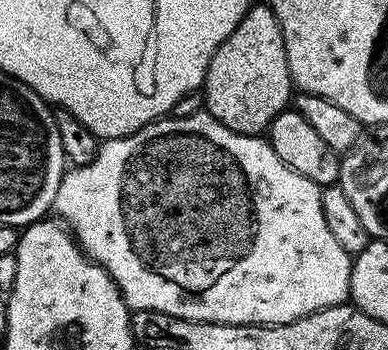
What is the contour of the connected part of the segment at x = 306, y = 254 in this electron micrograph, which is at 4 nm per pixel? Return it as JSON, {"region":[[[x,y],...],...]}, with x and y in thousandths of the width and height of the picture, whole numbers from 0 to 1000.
{"region":[[[523,314],[495,326],[485,337],[420,337],[399,343],[397,351],[371,360],[361,374],[343,377],[338,389],[325,389],[317,400],[276,400],[260,414],[247,440],[247,451],[237,463],[227,463],[227,474],[206,474],[204,480],[183,477],[178,489],[162,500],[155,520],[155,543],[144,543],[144,566],[134,597],[137,614],[147,620],[157,637],[180,654],[201,700],[211,706],[211,717],[232,734],[242,751],[263,763],[273,780],[299,806],[299,817],[312,829],[314,849],[325,854],[325,877],[338,886],[412,886],[423,897],[443,897],[464,909],[485,909],[487,914],[534,914],[536,920],[608,920],[611,926],[729,926],[732,920],[753,920],[771,914],[778,903],[804,897],[814,886],[835,886],[845,874],[866,874],[869,869],[889,869],[902,857],[902,757],[907,737],[892,723],[876,691],[866,691],[866,680],[845,657],[845,643],[835,626],[835,589],[825,583],[830,563],[830,537],[804,523],[794,509],[784,509],[784,497],[763,497],[763,486],[753,486],[732,463],[722,463],[722,451],[711,451],[711,440],[701,429],[701,417],[678,397],[675,389],[621,389],[598,371],[588,371],[588,360],[577,360],[567,349],[557,349],[557,337],[546,337],[541,323]]]}

